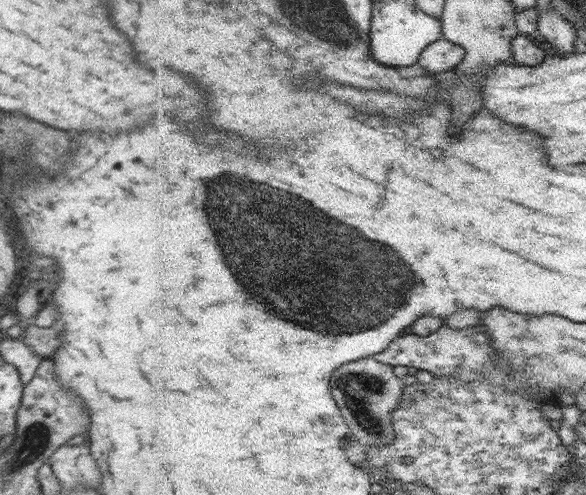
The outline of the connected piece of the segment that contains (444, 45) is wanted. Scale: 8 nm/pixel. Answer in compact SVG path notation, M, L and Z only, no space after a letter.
M443 37L423 52L419 62L429 72L448 72L464 62L467 50Z

